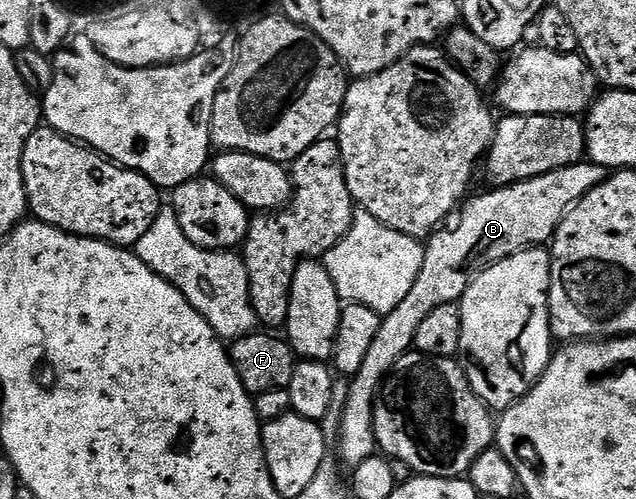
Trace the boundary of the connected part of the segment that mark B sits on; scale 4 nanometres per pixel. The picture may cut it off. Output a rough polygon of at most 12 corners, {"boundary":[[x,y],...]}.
{"boundary":[[580,161],[472,194],[425,243],[350,376],[344,468],[376,454],[379,386],[421,321],[505,257],[550,244],[606,181]]}

